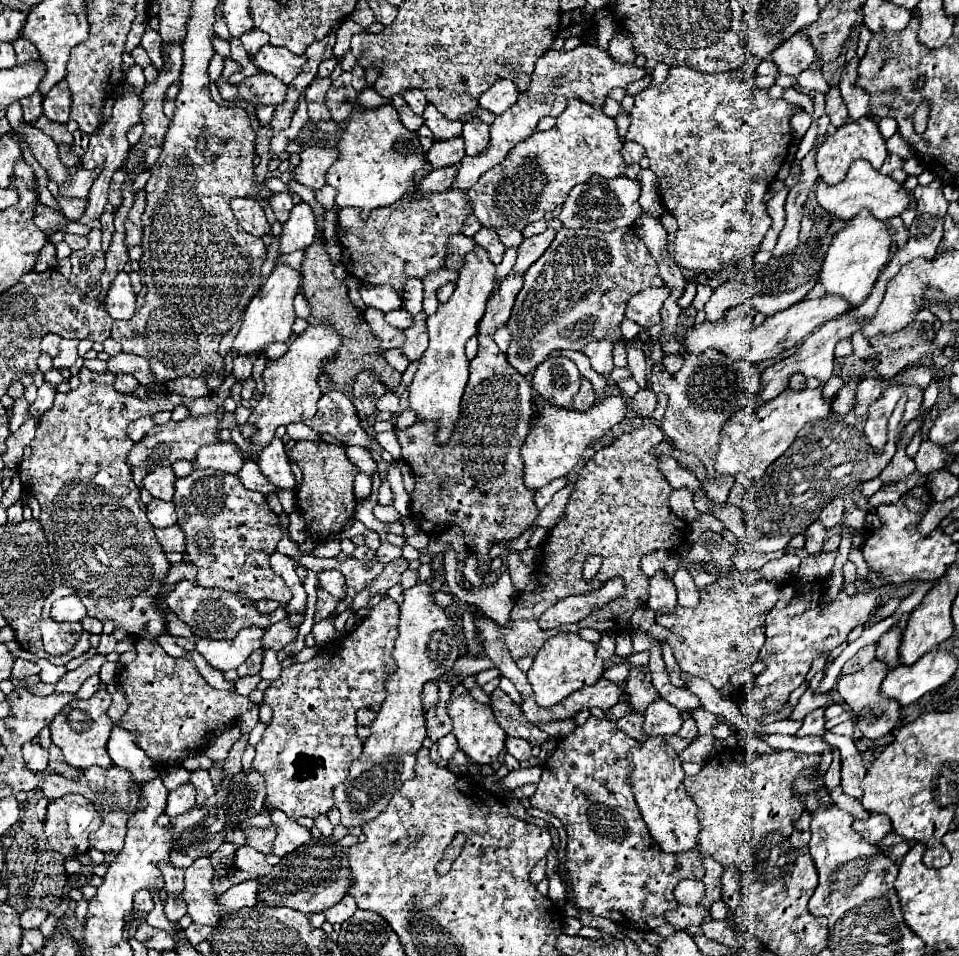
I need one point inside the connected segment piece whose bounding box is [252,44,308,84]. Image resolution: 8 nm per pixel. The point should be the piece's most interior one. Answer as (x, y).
(282, 63)

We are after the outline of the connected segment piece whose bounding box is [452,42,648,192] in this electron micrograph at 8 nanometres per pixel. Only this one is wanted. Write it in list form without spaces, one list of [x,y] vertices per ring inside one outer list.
[[[582,42],[580,46],[576,46],[570,52],[548,50],[542,58],[538,58],[538,62],[534,66],[534,74],[532,74],[532,82],[530,82],[528,90],[524,90],[518,96],[518,102],[510,110],[496,116],[496,120],[490,124],[490,142],[488,142],[486,150],[482,150],[482,154],[476,154],[476,156],[462,158],[462,162],[458,164],[458,174],[452,182],[452,188],[464,190],[464,192],[470,190],[470,186],[474,186],[474,182],[478,182],[478,178],[486,170],[490,170],[492,166],[502,162],[502,158],[506,158],[506,154],[510,152],[512,146],[516,146],[516,142],[528,138],[534,132],[540,118],[560,116],[562,110],[566,108],[568,98],[580,98],[584,102],[590,102],[590,104],[602,108],[604,98],[610,88],[616,88],[616,86],[626,88],[630,82],[636,82],[636,80],[644,78],[646,74],[648,74],[648,70],[644,66],[636,66],[634,62],[620,64],[618,60],[612,60],[612,56],[606,50],[602,50],[600,46],[592,46],[586,42]]]

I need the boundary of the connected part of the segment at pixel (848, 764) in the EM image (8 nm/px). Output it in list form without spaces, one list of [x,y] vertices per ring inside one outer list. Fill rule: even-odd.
[[[826,732],[824,738],[830,744],[834,744],[840,752],[840,762],[842,762],[842,784],[840,786],[842,786],[844,794],[860,800],[862,798],[860,782],[866,776],[866,768],[864,768],[860,752],[856,750],[854,742],[846,736],[834,736],[832,732]]]

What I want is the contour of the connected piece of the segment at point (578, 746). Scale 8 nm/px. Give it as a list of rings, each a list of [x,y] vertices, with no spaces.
[[[590,716],[586,724],[576,726],[572,734],[556,740],[556,750],[542,768],[542,778],[536,792],[530,796],[532,808],[554,814],[566,828],[566,872],[574,888],[574,900],[578,908],[590,910],[596,916],[610,918],[620,926],[634,926],[642,932],[666,924],[664,914],[678,906],[674,888],[684,878],[702,878],[704,862],[694,848],[682,854],[668,854],[650,838],[640,810],[630,790],[630,750],[640,742],[618,730],[616,722]]]

